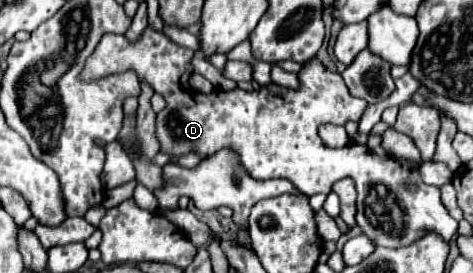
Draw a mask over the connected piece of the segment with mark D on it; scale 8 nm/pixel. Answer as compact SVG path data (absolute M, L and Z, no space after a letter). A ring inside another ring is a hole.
M147 25L137 41L129 41L125 35L107 33L93 55L87 57L79 79L89 83L109 75L135 71L139 83L147 81L155 93L163 95L167 105L157 113L155 137L161 145L161 153L171 155L171 161L191 151L199 157L211 157L221 149L229 149L237 153L239 163L253 179L289 179L309 197L315 193L329 193L335 181L351 177L357 187L357 225L375 245L391 249L409 247L425 233L437 233L443 241L451 241L457 231L457 221L443 207L439 189L421 181L417 163L403 159L381 161L379 155L365 145L327 149L321 143L317 135L321 124L358 122L367 107L367 101L353 97L347 91L339 73L333 73L317 59L311 59L299 71L299 89L271 83L259 91L235 87L231 91L215 89L205 95L189 85L193 53L193 49L173 43L163 33L151 29L151 25Z

